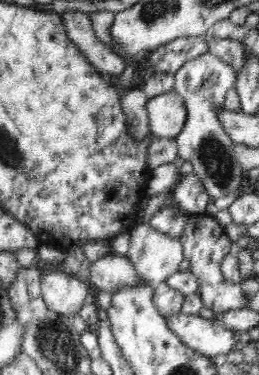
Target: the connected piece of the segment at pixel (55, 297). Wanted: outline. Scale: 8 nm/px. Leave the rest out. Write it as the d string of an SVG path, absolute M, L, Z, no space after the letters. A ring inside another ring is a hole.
M69 270L41 273L40 286L47 308L70 320L79 312L88 291L91 290Z

